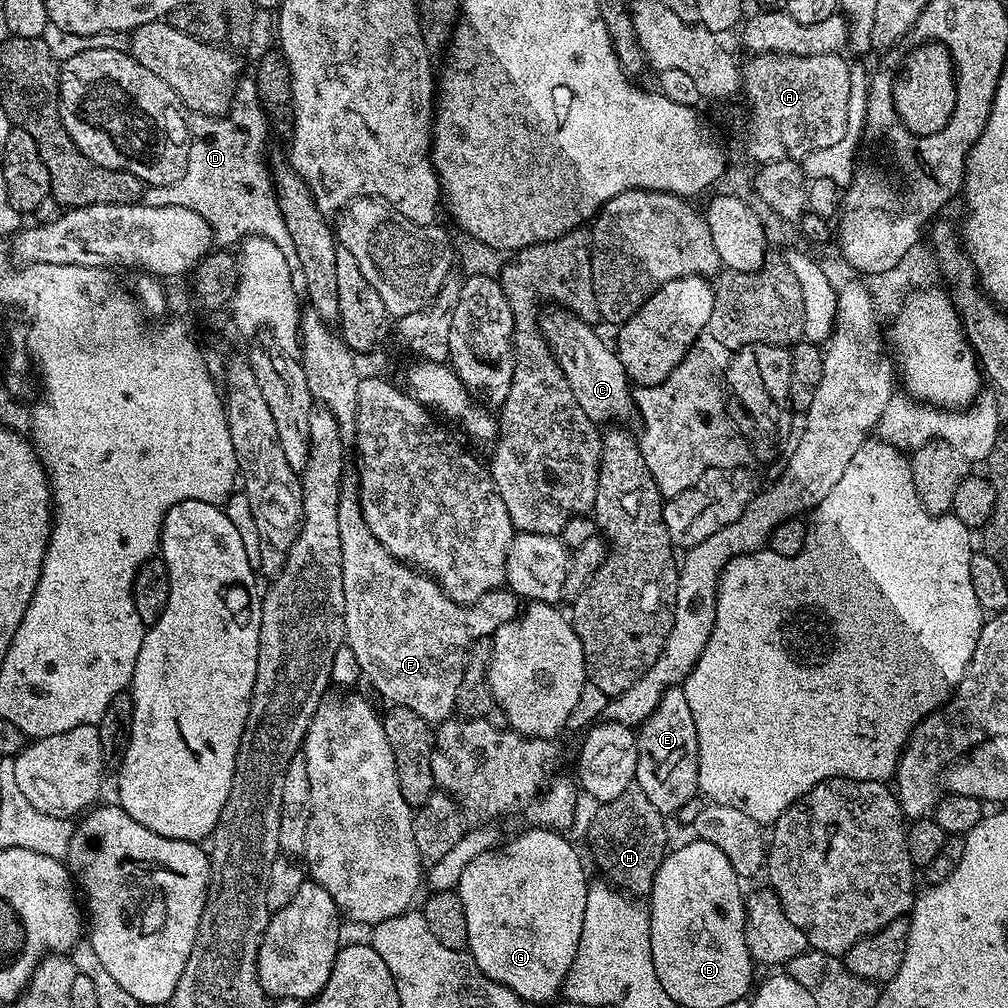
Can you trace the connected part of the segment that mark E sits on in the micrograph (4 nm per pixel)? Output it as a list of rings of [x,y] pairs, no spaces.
[[[670,687],[660,695],[658,706],[639,725],[636,745],[638,766],[634,783],[642,788],[658,811],[676,814],[680,807],[697,795],[700,787],[698,734],[694,730],[694,714],[690,714],[690,702],[686,702],[683,687]]]

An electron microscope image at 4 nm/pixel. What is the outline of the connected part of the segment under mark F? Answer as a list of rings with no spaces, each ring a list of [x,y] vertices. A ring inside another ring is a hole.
[[[355,479],[343,481],[340,490],[340,501],[338,502],[338,538],[340,539],[340,550],[342,552],[342,594],[344,595],[344,639],[346,647],[354,650],[354,658],[356,664],[360,667],[361,677],[372,683],[372,688],[381,696],[382,699],[388,700],[389,705],[397,704],[398,706],[406,706],[406,710],[414,710],[414,714],[418,714],[422,718],[426,718],[430,722],[443,722],[456,712],[456,691],[458,690],[458,682],[462,682],[462,670],[466,653],[472,647],[473,640],[482,640],[491,637],[493,632],[498,630],[498,626],[502,626],[508,620],[516,619],[518,615],[518,598],[510,590],[497,590],[495,592],[487,592],[482,598],[478,598],[472,604],[456,604],[453,600],[440,591],[440,585],[432,579],[431,576],[423,571],[417,570],[415,567],[409,566],[402,560],[396,560],[388,551],[378,542],[378,538],[374,538],[374,534],[369,530],[364,522],[364,515],[360,509],[360,493],[358,484]]]

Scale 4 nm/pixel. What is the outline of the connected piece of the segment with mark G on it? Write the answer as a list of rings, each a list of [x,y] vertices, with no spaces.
[[[532,826],[527,830],[529,832],[524,832],[521,836],[514,837],[505,848],[500,846],[493,851],[478,854],[478,858],[474,858],[474,862],[470,862],[466,866],[466,870],[462,870],[458,891],[462,898],[462,910],[466,910],[466,934],[468,935],[466,951],[468,955],[476,961],[478,970],[482,970],[482,974],[487,980],[505,984],[515,996],[532,1005],[544,1004],[547,1000],[554,999],[556,995],[558,997],[561,995],[564,979],[574,962],[574,954],[578,950],[578,942],[582,938],[582,922],[586,918],[586,898],[588,897],[590,877],[584,873],[584,864],[580,861],[580,856],[576,853],[575,846],[564,837],[567,835],[551,828]]]

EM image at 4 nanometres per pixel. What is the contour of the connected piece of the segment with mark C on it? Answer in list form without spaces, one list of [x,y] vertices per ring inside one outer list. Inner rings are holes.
[[[559,306],[549,309],[544,317],[539,317],[540,334],[548,344],[552,357],[560,363],[562,374],[578,406],[582,406],[584,413],[597,426],[604,426],[609,422],[624,422],[622,420],[630,414],[632,416],[634,412],[634,388],[619,356],[609,345],[608,348],[604,345],[603,338],[595,332],[597,329],[593,325],[579,320],[572,312],[566,312]]]

